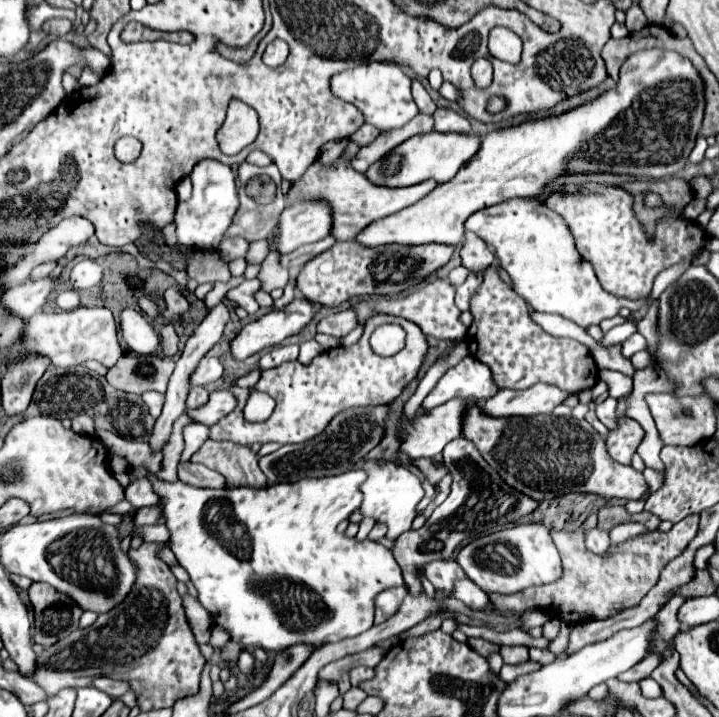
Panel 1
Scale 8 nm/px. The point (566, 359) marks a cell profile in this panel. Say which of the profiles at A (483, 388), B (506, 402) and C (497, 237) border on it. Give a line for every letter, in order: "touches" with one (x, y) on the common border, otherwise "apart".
A: touches (488, 369)
B: touches (537, 383)
C: touches (513, 289)

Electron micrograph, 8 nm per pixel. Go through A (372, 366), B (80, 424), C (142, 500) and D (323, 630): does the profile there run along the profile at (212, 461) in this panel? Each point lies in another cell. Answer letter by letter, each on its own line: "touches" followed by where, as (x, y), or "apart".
A: touches (229, 442)
B: apart
C: apart
D: touches (246, 486)

